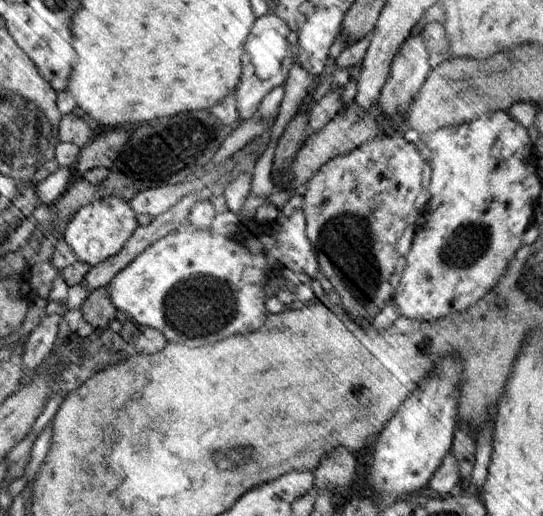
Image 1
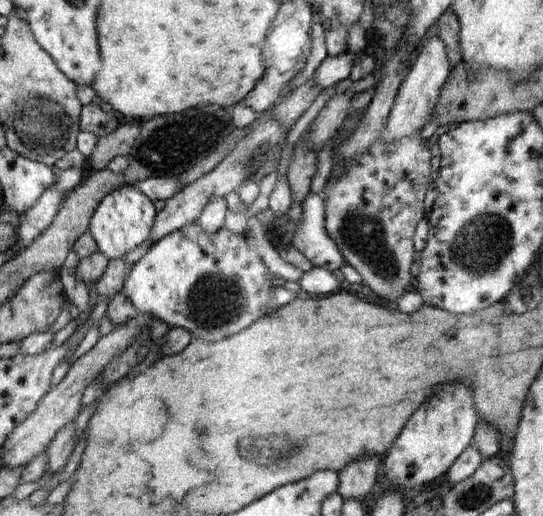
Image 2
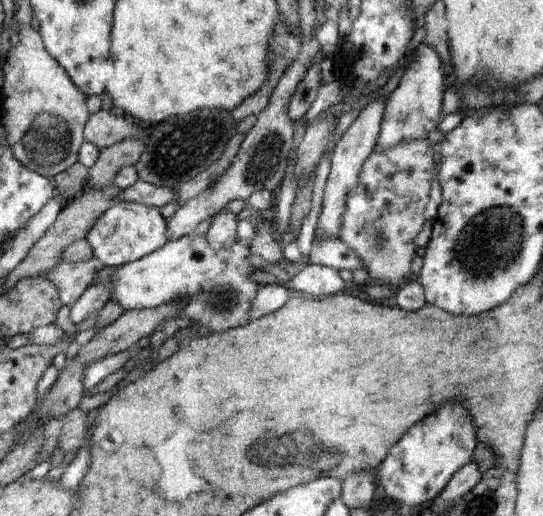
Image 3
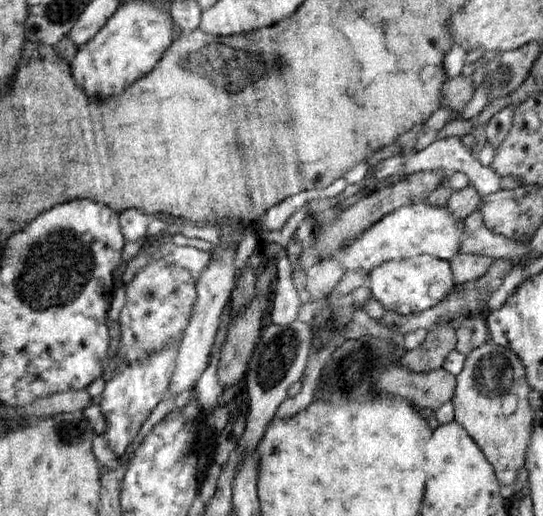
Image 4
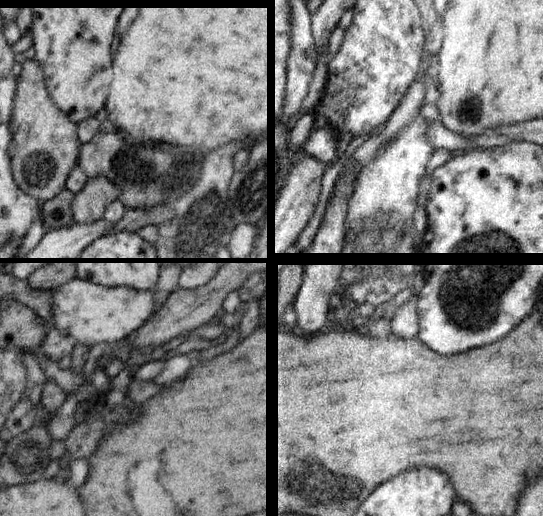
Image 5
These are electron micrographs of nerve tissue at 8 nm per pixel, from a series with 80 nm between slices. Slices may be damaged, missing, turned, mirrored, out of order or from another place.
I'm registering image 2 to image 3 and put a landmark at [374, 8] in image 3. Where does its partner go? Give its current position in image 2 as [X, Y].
[385, 3]

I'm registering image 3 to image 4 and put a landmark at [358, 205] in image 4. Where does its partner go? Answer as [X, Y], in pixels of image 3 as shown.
[185, 312]

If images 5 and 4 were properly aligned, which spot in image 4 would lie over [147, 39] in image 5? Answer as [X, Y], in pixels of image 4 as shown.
[386, 506]

